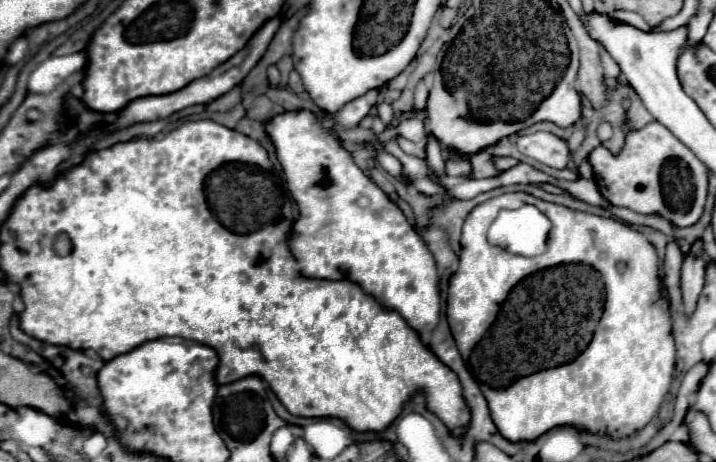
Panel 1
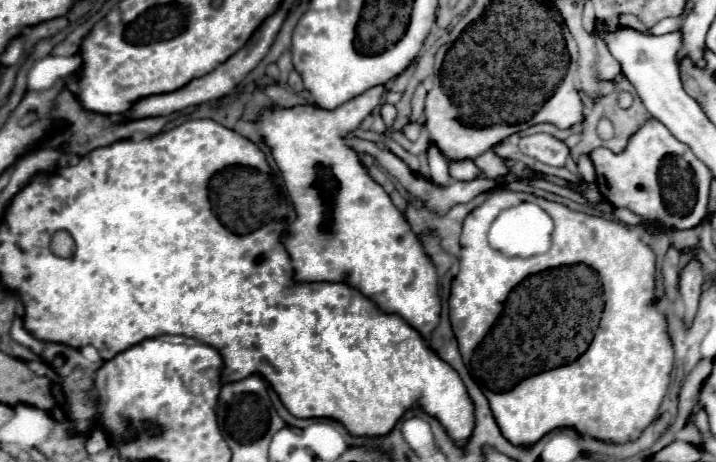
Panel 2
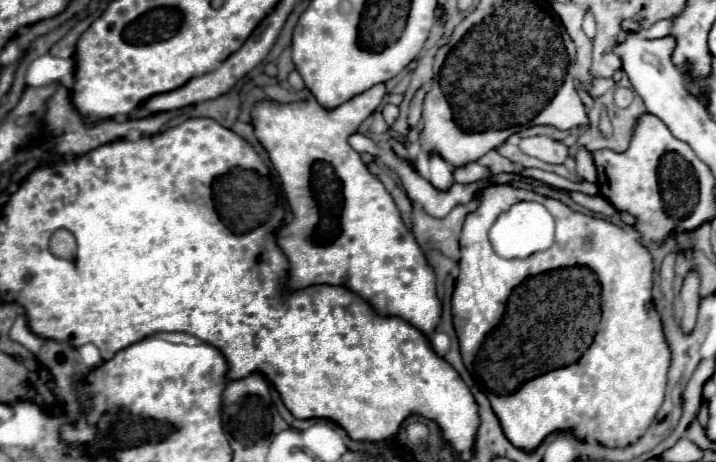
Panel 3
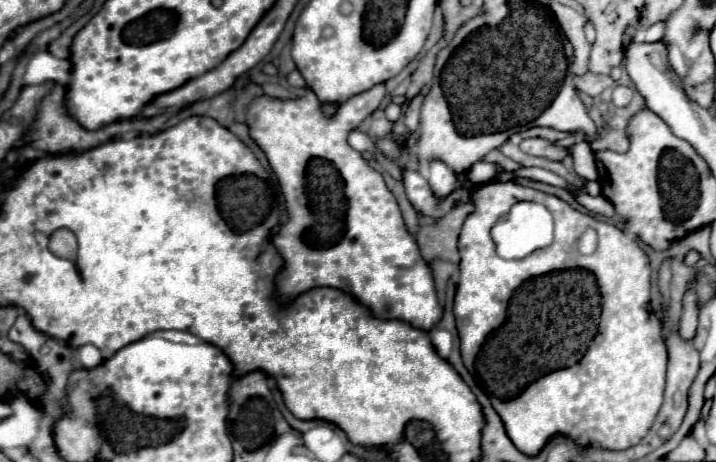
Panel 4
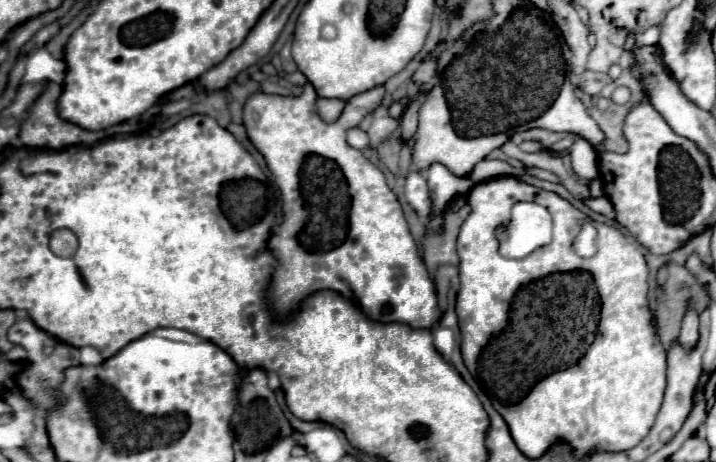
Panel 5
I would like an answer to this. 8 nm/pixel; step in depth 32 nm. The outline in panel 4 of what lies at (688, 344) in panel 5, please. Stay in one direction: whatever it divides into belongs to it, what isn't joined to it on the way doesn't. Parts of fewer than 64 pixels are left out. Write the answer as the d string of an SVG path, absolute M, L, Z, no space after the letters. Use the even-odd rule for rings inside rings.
M688 290L684 296L684 312L682 312L682 320L680 320L680 338L692 340L696 336L696 326L698 326L696 296L692 290Z

